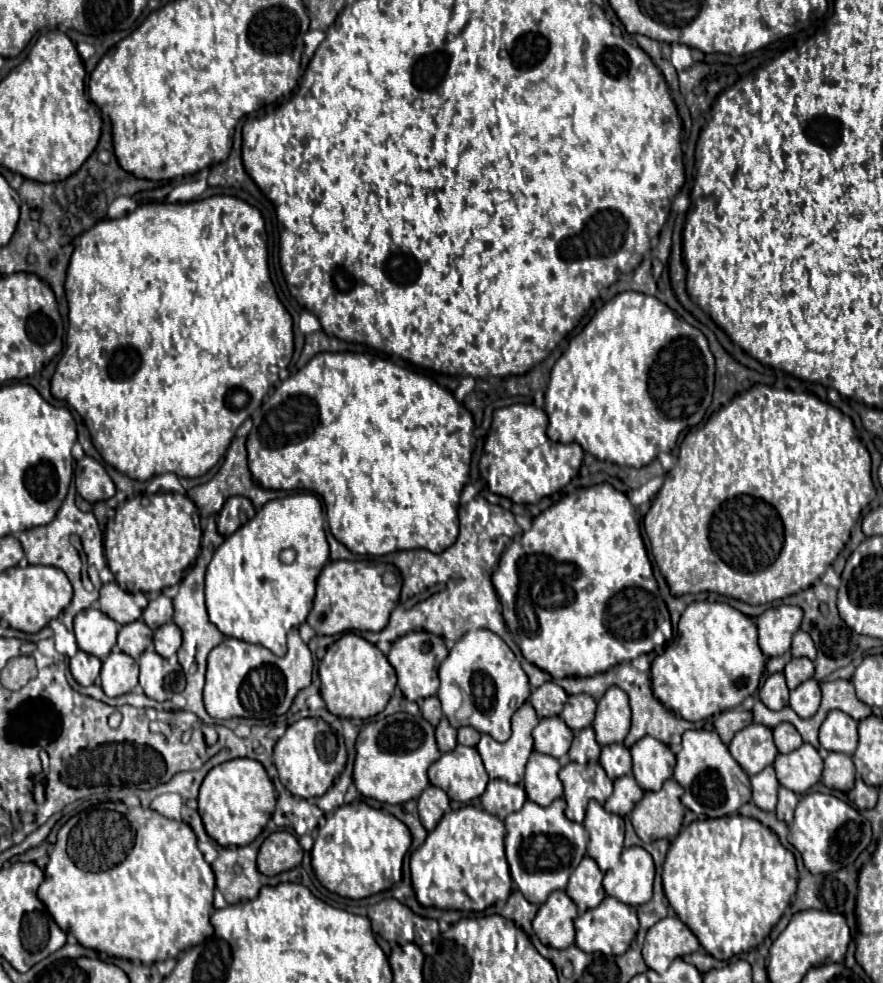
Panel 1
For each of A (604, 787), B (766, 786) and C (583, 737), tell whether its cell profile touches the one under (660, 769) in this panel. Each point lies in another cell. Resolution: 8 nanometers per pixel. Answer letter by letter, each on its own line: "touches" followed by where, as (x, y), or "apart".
A: apart
B: apart
C: apart

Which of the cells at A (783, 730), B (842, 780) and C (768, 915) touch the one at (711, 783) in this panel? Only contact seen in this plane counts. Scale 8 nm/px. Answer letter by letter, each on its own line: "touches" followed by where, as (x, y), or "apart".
A: apart
B: apart
C: touches (719, 817)

